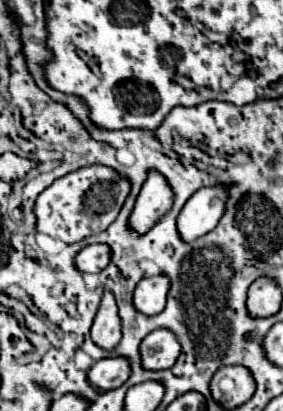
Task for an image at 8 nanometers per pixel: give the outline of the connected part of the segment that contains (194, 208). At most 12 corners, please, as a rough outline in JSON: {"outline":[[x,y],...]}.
{"outline":[[227,184],[199,188],[177,228],[185,242],[211,232],[227,206]]}

